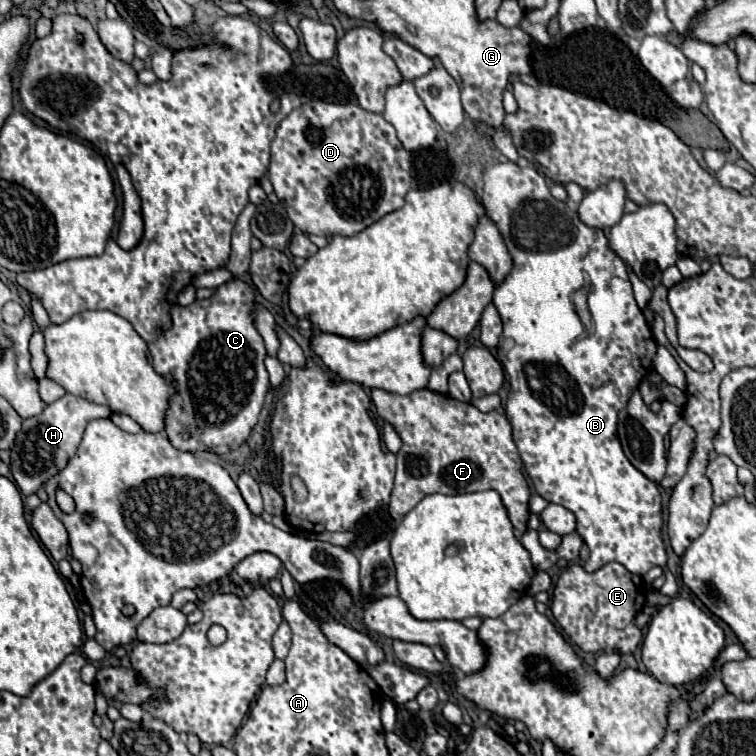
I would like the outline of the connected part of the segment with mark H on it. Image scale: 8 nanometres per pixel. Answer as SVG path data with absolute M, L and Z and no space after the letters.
M65 394L61 400L49 404L39 416L23 420L23 428L15 438L15 446L11 448L11 474L23 496L35 494L51 476L63 470L69 458L75 454L85 424L93 418L109 418L109 408L87 402L79 396Z

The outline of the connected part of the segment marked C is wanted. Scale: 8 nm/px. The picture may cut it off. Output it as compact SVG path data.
M241 280L221 284L207 300L195 300L189 306L175 306L171 310L173 328L149 344L155 370L177 382L177 394L165 416L167 436L175 448L185 452L227 454L229 450L239 448L257 424L267 394L267 370L263 364L263 338L255 328L255 304L257 300L251 284Z

